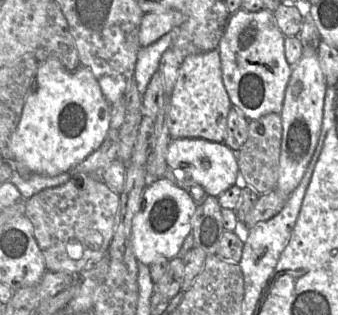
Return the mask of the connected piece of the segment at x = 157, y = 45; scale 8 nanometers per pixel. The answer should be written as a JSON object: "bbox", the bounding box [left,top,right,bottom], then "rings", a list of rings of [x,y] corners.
{"bbox":[133,33,173,94],"rings":[[[166,33],[138,52],[133,80],[140,94],[144,94],[152,75],[159,69],[160,58],[171,47],[172,39],[173,33]]]}

